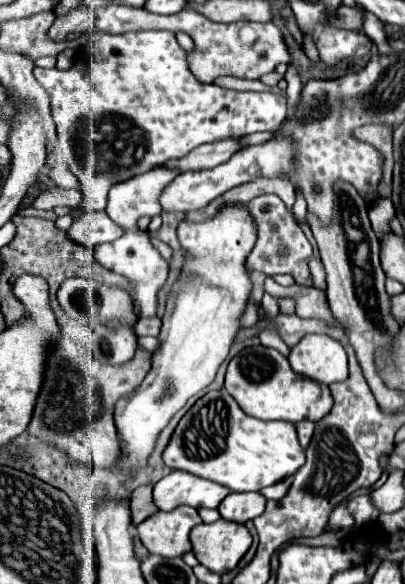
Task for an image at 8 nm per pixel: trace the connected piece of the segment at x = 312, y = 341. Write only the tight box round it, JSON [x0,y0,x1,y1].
[289,334,347,386]

